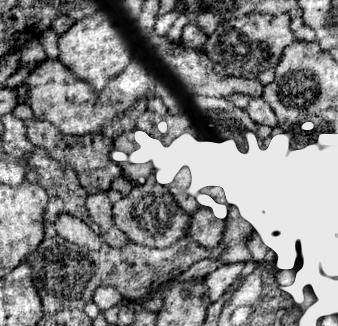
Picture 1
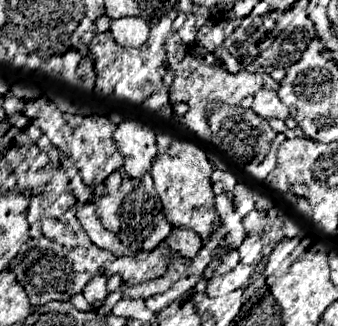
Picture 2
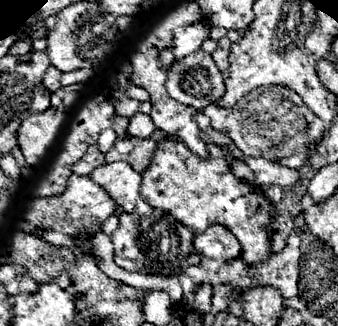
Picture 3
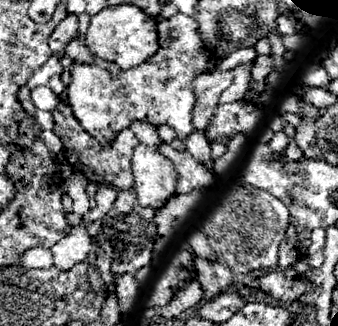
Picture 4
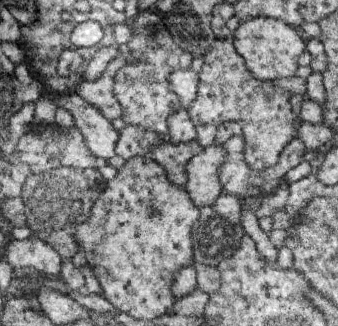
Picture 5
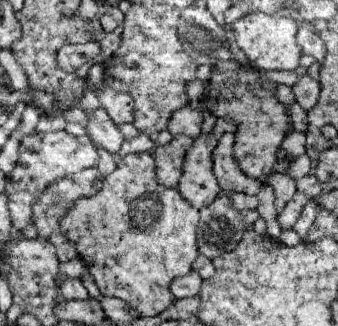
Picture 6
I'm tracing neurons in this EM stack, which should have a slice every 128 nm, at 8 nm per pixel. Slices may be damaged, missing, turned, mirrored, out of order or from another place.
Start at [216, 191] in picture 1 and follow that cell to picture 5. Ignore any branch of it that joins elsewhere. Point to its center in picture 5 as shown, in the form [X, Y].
[139, 235]

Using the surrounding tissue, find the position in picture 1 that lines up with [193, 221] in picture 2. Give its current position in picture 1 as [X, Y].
[206, 220]

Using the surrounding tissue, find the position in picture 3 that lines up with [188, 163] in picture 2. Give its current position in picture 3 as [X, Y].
[167, 162]

